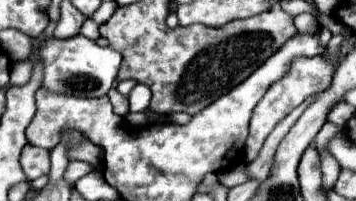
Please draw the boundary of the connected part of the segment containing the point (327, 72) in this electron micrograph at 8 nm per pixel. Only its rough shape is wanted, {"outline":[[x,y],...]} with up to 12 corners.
{"outline":[[322,58],[294,60],[268,88],[250,120],[244,156],[252,162],[272,128],[308,96],[330,86]]}

